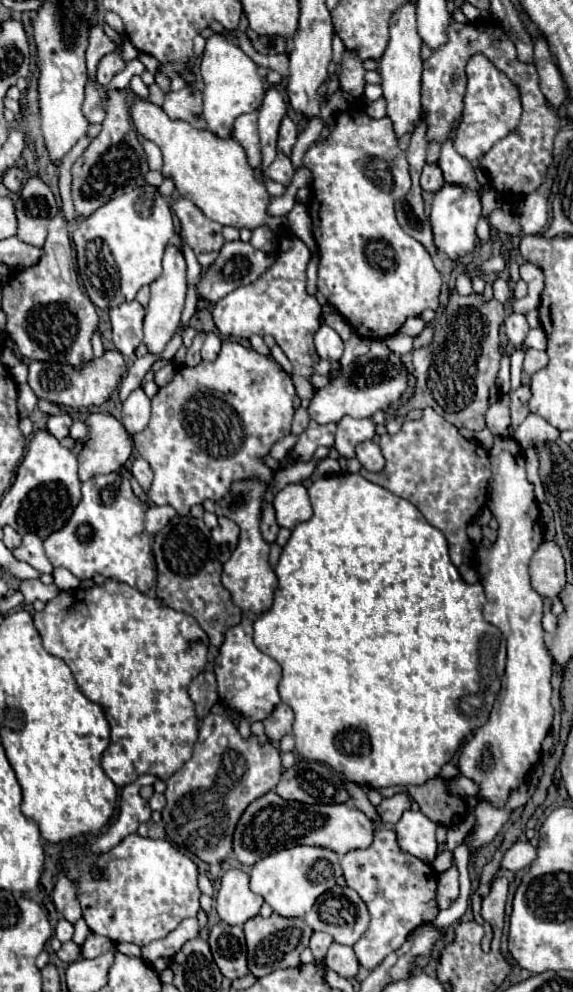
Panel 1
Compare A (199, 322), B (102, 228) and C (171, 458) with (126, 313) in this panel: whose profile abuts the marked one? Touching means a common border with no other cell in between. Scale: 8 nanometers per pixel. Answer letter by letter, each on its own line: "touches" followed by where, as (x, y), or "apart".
A: apart
B: touches (121, 303)
C: apart

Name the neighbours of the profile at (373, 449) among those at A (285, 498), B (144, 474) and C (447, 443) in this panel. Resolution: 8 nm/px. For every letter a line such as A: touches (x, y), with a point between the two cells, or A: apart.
A: apart
B: apart
C: touches (382, 455)

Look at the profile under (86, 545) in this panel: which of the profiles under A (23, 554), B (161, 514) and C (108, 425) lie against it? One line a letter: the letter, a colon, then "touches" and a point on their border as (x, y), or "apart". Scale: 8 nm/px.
A: touches (46, 556)
B: touches (144, 524)
C: touches (100, 474)

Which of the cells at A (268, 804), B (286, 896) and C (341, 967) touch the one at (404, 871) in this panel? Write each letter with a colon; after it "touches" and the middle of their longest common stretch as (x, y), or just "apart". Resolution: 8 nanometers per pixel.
A: touches (361, 848)
B: touches (340, 865)
C: touches (355, 956)

